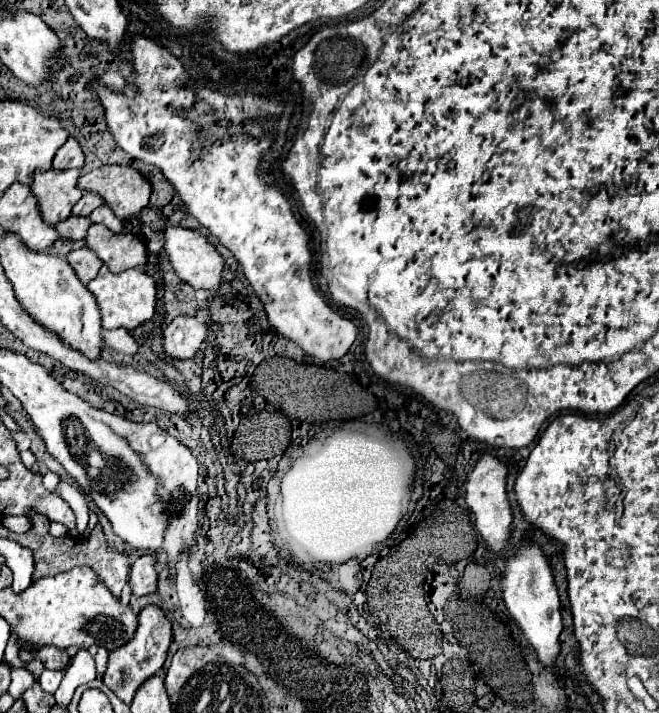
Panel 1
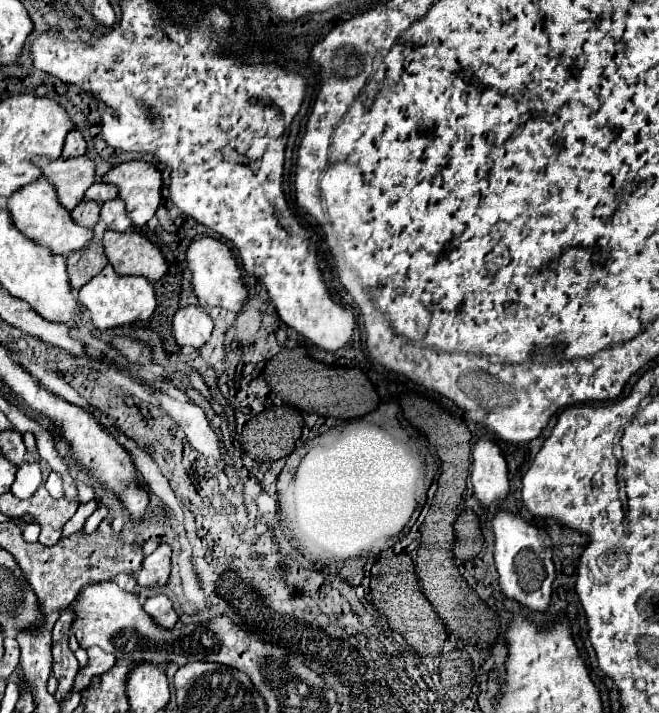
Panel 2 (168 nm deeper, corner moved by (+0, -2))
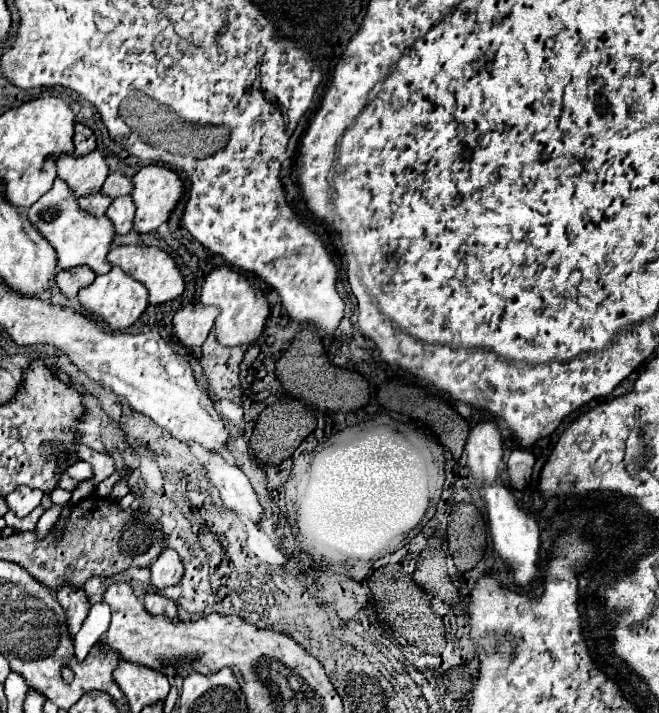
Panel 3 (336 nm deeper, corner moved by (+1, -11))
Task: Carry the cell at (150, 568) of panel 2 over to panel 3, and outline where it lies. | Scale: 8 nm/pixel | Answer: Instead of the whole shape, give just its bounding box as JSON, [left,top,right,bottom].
[150,548,184,590]

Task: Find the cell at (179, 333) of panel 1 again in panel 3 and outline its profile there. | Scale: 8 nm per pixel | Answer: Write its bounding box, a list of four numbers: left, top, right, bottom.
[172,304,218,348]

